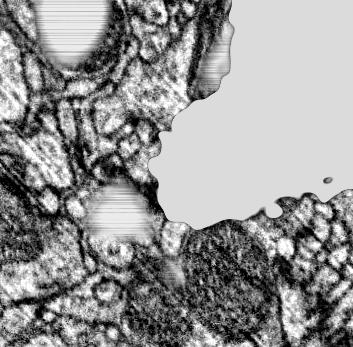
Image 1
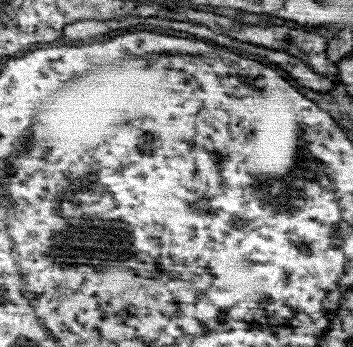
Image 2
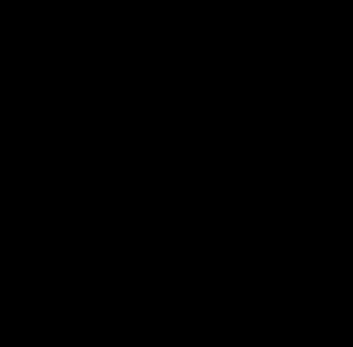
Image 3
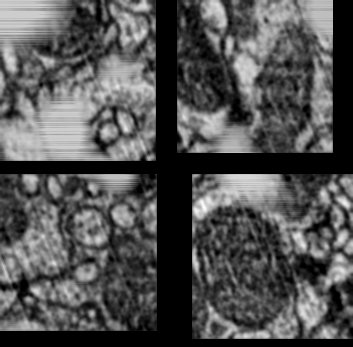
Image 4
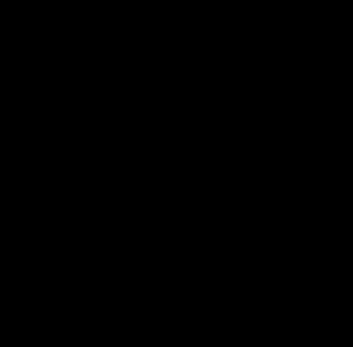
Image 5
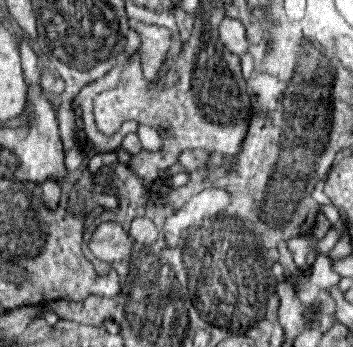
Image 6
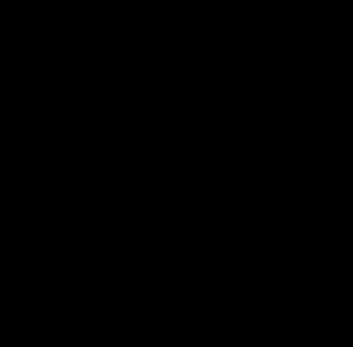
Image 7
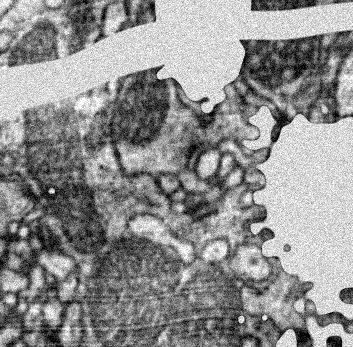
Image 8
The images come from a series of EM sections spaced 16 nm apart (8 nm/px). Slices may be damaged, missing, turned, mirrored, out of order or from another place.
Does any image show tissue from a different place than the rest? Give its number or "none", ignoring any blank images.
2

